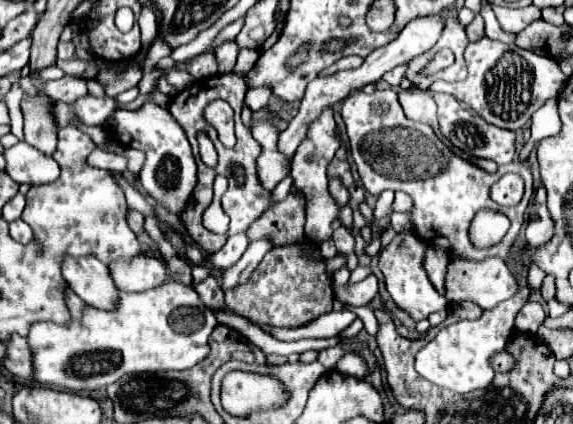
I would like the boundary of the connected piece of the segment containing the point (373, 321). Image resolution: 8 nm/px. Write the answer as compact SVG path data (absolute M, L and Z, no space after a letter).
M345 305L345 308L350 309L356 313L357 317L363 321L364 328L369 334L373 336L376 335L378 331L378 322L373 311L369 307L354 307Z

